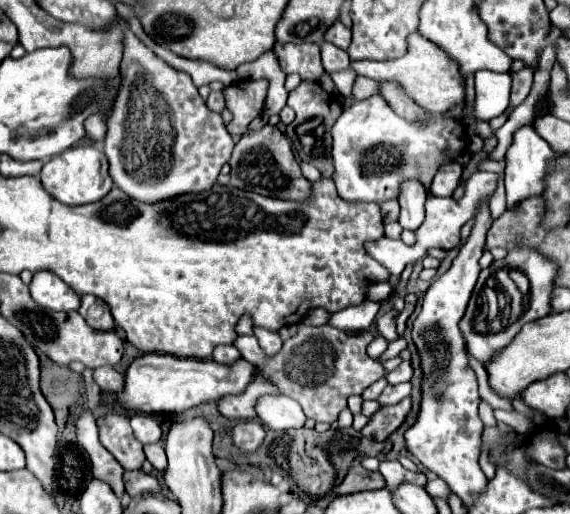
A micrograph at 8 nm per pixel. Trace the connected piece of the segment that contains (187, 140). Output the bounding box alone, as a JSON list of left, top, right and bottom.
[103,28,235,204]

